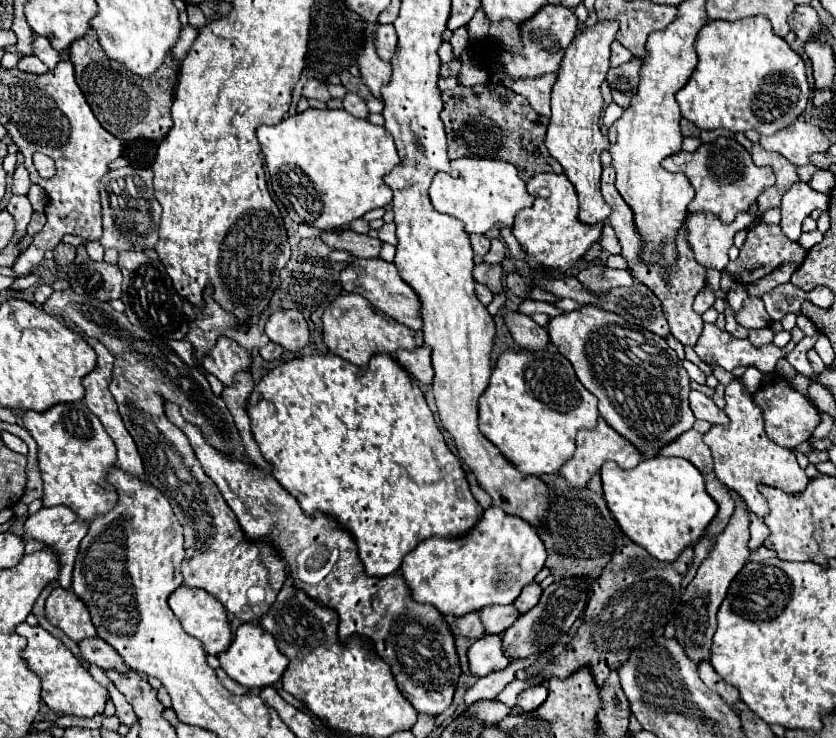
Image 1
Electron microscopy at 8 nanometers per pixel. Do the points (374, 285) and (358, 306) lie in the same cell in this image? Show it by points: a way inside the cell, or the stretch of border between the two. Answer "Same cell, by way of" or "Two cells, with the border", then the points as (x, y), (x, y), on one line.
Two cells, with the border (344, 292), (362, 295), (376, 310), (392, 317), (397, 323), (407, 325), (413, 333)

